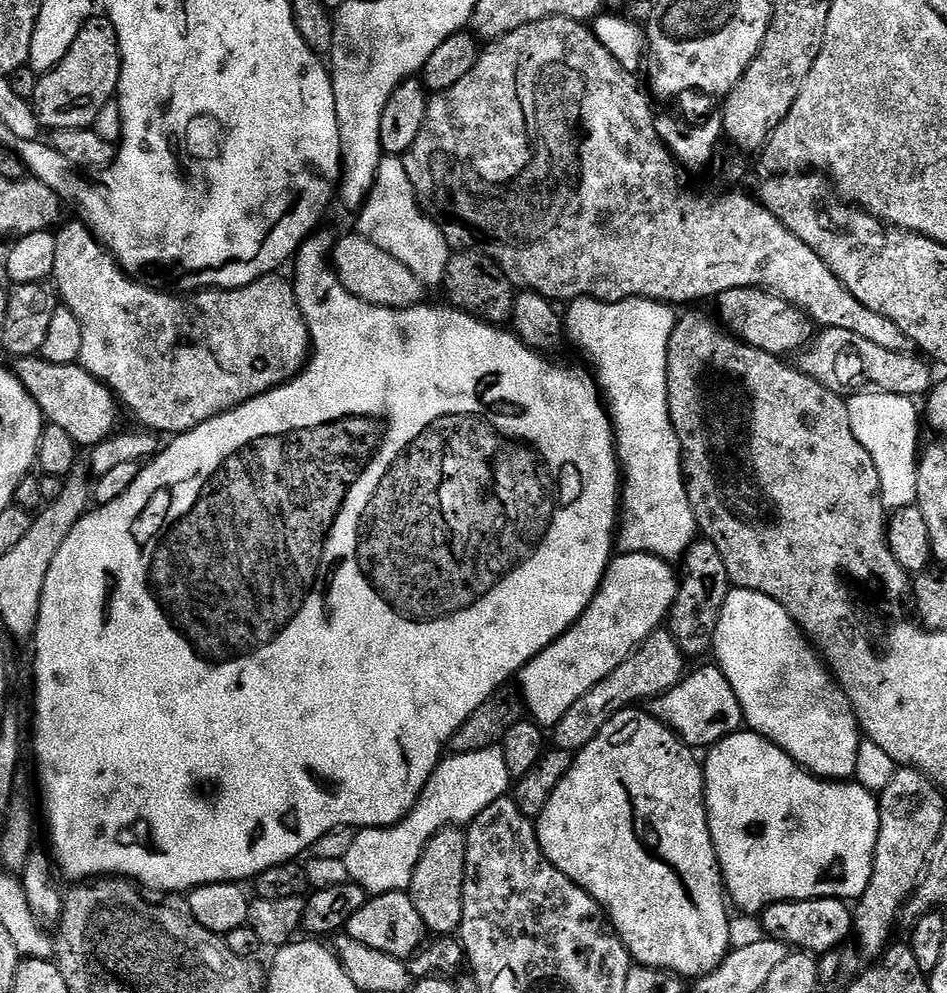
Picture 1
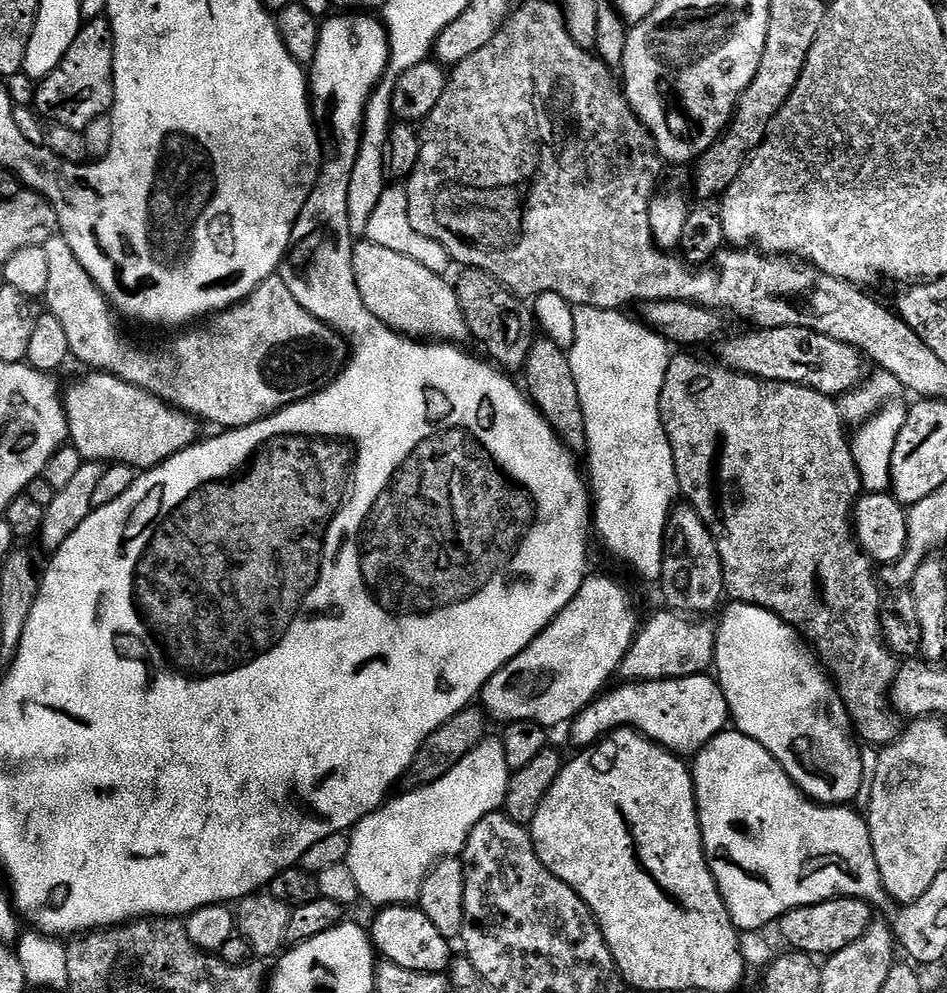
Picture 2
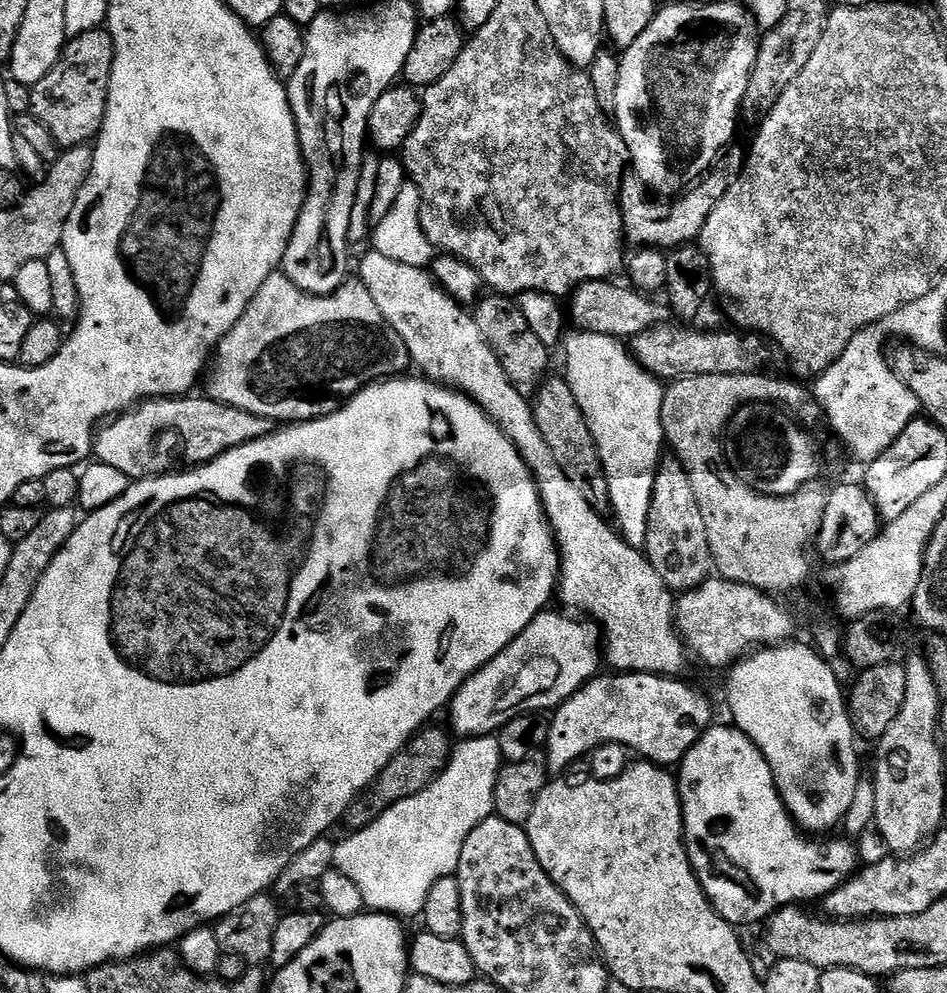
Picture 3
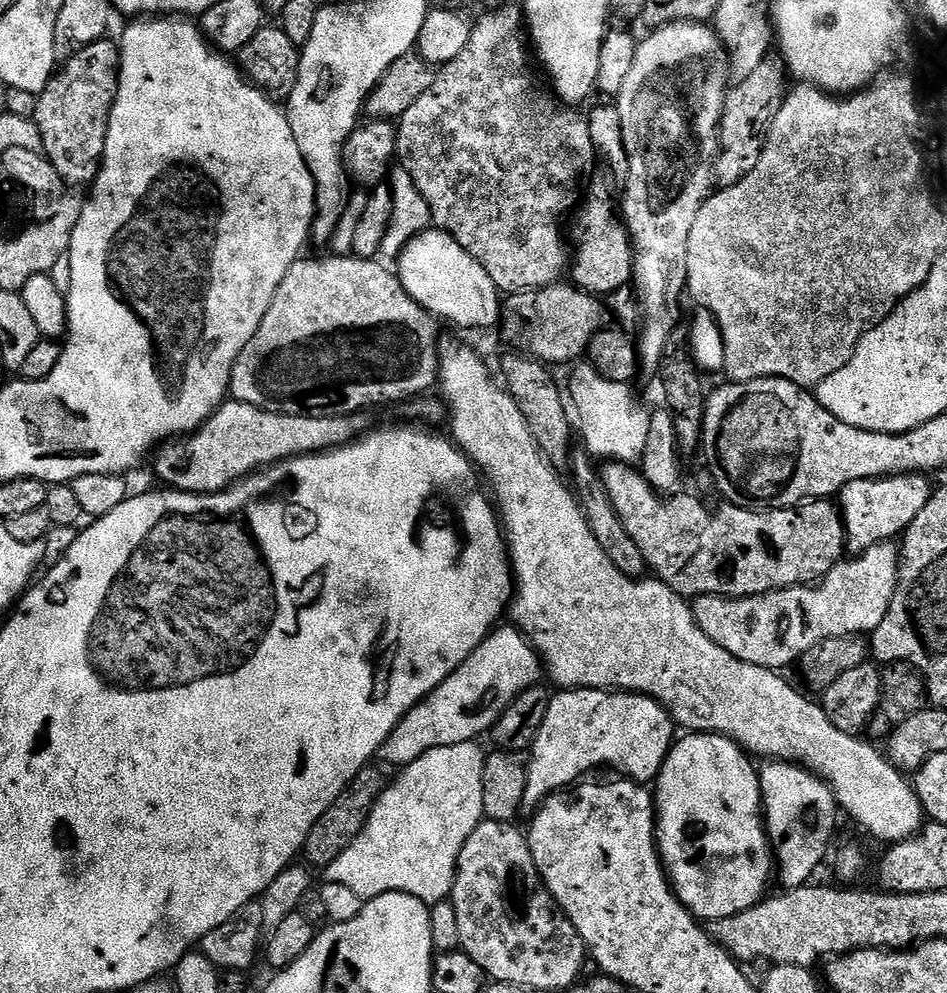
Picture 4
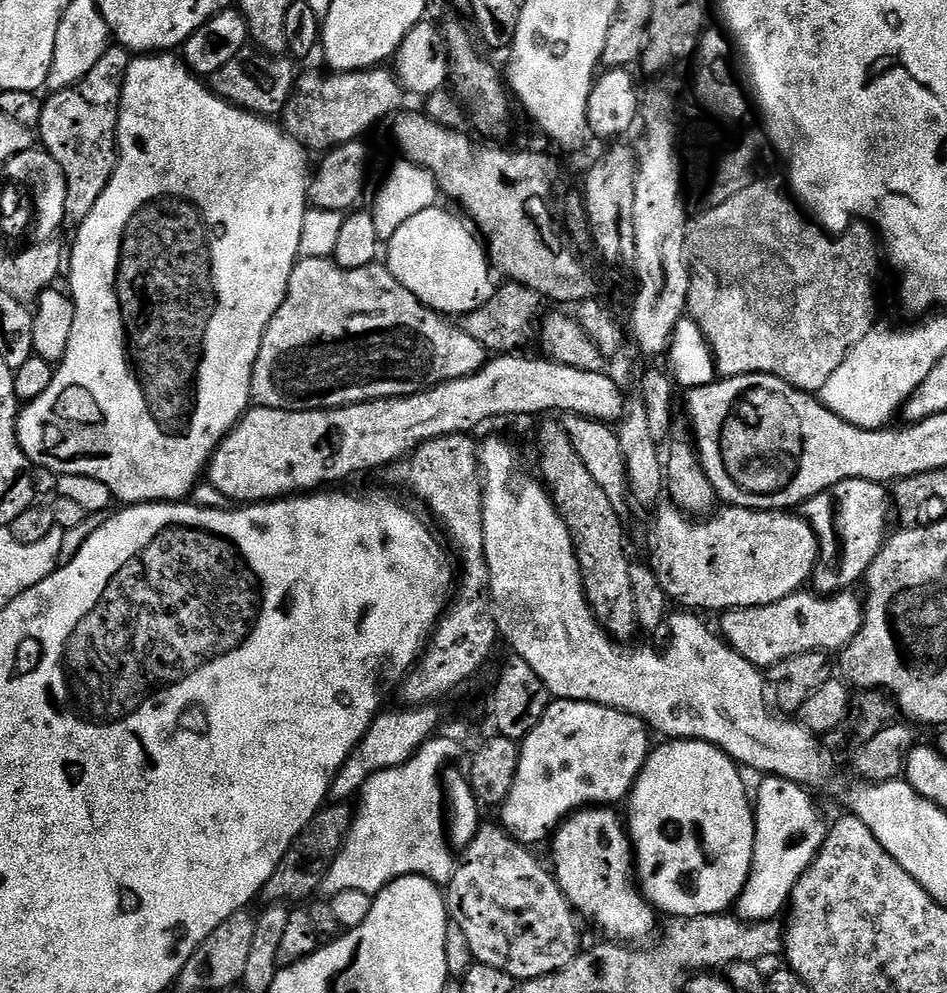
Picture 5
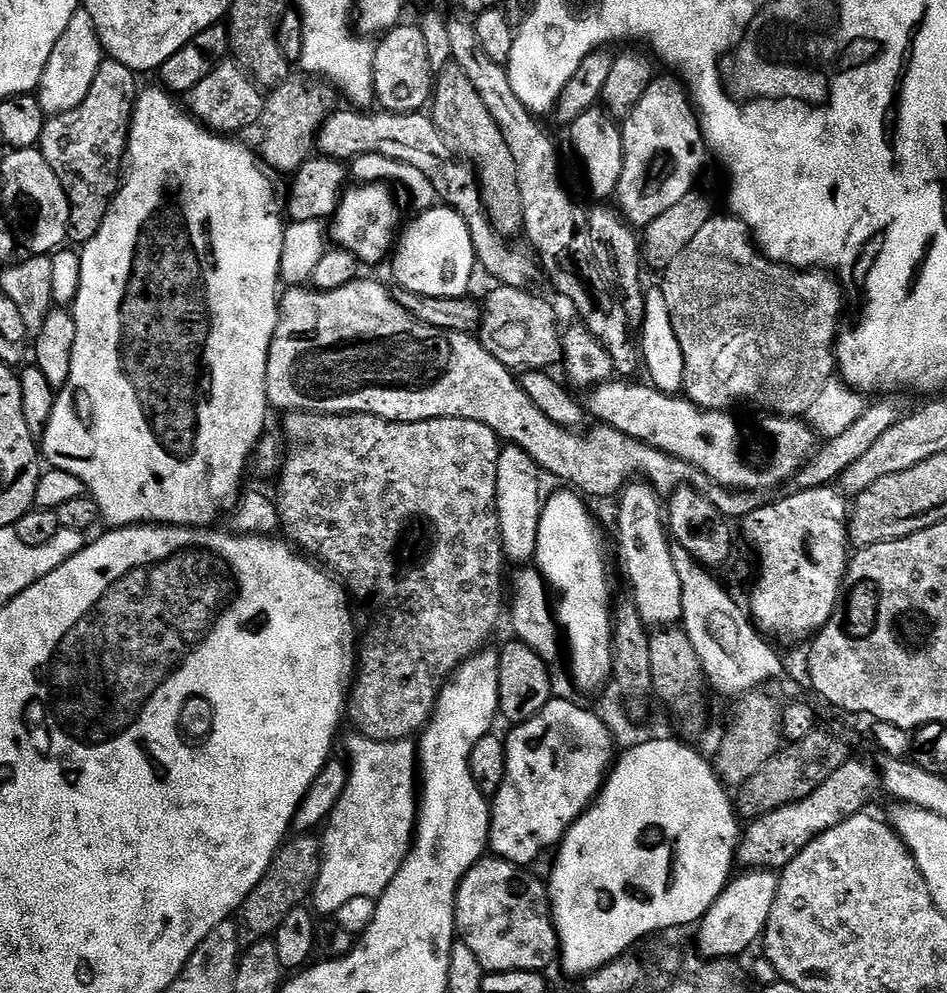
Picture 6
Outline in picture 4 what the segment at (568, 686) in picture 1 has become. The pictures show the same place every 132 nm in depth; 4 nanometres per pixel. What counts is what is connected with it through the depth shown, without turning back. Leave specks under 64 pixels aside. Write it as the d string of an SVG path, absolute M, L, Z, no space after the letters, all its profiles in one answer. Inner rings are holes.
M500 626L489 632L487 638L478 646L478 650L474 650L474 654L470 654L470 658L466 658L466 662L460 664L458 670L454 670L454 674L445 678L421 704L416 704L404 715L388 741L380 747L378 756L379 759L385 760L385 765L412 764L418 758L422 758L422 754L435 748L479 741L479 736L483 732L484 735L491 733L492 727L500 721L500 717L514 702L514 698L518 698L526 689L535 688L541 683L540 675L545 675L546 668L531 639L515 626L504 627Z

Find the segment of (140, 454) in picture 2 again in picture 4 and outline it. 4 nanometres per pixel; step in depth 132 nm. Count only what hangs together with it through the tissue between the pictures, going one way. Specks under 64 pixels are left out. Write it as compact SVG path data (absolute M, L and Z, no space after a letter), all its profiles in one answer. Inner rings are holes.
M228 398L201 428L186 436L163 441L155 449L151 464L157 478L164 483L161 485L178 492L208 496L232 487L245 476L269 464L277 464L279 460L311 456L314 452L327 452L329 448L350 444L369 431L366 417L364 414L330 418L291 416L267 412L264 408Z

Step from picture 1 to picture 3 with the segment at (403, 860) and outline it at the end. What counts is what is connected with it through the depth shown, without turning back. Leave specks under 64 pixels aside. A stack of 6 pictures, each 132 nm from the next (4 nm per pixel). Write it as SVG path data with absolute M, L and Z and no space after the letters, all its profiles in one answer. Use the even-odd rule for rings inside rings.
M495 735L490 736L473 736L464 738L453 747L452 756L448 760L448 765L444 771L430 786L426 786L426 790L422 790L418 794L414 794L410 798L402 798L402 802L398 802L394 806L390 806L390 810L386 810L386 814L382 814L382 818L378 818L370 826L361 828L351 833L349 840L339 841L336 844L336 853L334 854L335 871L346 874L346 878L351 878L357 884L358 890L362 890L362 898L364 899L365 909L391 914L397 918L405 918L404 916L419 917L423 913L426 906L426 896L430 894L430 886L434 886L436 882L447 876L456 875L456 867L462 858L462 846L466 842L466 838L470 833L479 826L494 812L494 790L496 789L496 779L502 767L502 757L500 754L500 741Z

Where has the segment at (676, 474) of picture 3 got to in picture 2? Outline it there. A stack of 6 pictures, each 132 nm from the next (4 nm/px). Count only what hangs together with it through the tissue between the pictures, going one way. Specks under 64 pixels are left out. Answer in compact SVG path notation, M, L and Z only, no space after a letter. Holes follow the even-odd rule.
M687 502L677 503L668 516L658 587L668 603L665 605L671 611L681 614L712 612L716 607L721 607L720 599L725 599L724 575L722 562L718 558L718 546L702 518Z

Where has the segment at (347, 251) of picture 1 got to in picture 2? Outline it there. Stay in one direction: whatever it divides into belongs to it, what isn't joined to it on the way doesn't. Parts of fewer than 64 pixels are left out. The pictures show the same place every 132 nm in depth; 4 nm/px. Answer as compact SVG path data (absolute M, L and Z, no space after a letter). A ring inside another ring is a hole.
M367 242L353 247L352 261L358 294L362 294L366 310L370 310L378 322L421 342L451 342L457 346L469 343L466 318L462 306L458 306L458 294L444 276L426 270L426 266L414 262L414 258L406 258L406 254L394 254L394 250L386 250L386 246Z

